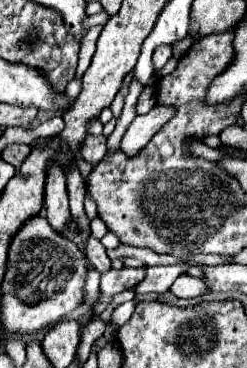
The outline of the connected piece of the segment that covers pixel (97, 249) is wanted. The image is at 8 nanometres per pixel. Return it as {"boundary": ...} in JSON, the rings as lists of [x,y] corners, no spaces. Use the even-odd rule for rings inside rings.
{"boundary":[[[90,237],[86,243],[86,251],[88,251],[88,259],[92,261],[92,265],[98,273],[106,273],[110,269],[110,259],[106,255],[106,249],[98,239]]]}

